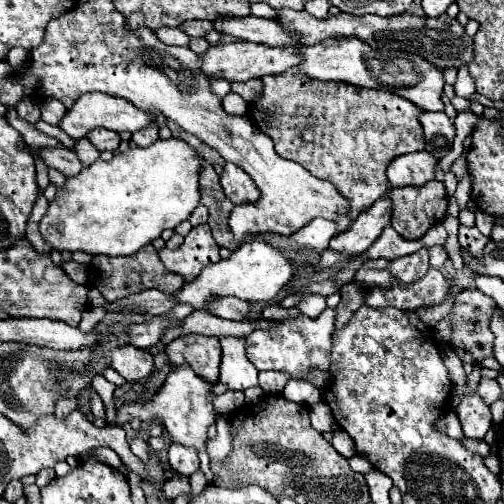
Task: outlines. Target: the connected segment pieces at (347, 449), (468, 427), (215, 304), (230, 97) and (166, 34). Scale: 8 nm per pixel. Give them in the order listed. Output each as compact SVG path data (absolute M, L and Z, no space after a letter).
M336 429L336 431L334 431L332 447L338 449L338 453L344 455L344 457L348 457L348 459L356 453L356 451L354 451L354 441L352 441L350 435L348 435L346 431L342 431L342 429Z
M478 393L462 395L462 401L456 407L456 415L462 423L462 431L466 439L484 439L486 431L492 425L490 407L480 399Z
M222 297L222 299L210 301L210 311L212 311L212 315L222 317L222 319L242 321L250 311L250 303L236 299L236 297Z
M228 93L224 99L222 99L222 103L224 103L224 109L226 109L226 113L230 113L230 115L242 115L242 117L246 117L246 111L248 111L248 103L238 95L238 93Z
M158 29L156 37L166 45L188 45L190 37L180 29Z

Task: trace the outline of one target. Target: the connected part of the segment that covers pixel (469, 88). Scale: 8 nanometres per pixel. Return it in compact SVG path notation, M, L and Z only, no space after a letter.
M460 67L458 69L458 77L456 77L456 83L454 83L454 89L456 89L458 97L466 97L466 99L476 91L474 89L474 79L470 77L468 67Z

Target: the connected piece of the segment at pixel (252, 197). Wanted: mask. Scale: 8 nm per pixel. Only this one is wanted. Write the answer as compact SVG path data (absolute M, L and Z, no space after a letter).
M226 163L224 173L220 177L220 183L222 183L226 197L234 205L256 203L260 199L260 191L258 191L256 183L250 179L250 175L246 175L240 167L236 167L232 163Z

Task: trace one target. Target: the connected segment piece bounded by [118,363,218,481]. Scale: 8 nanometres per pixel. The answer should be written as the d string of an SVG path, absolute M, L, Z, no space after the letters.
M186 363L172 369L164 381L164 385L156 391L156 395L148 401L142 401L142 403L126 403L124 407L118 409L118 423L124 425L132 419L140 419L140 421L158 421L164 425L166 433L168 433L168 439L170 443L178 443L178 445L184 445L184 447L192 447L198 451L198 457L202 461L202 467L204 467L204 475L208 477L208 481L212 481L212 471L210 471L210 459L208 459L208 453L206 453L206 431L212 423L216 423L216 417L218 417L218 411L214 409L212 401L214 401L214 393L212 393L212 387L214 383L208 383L206 379L198 377L192 367L188 367Z

